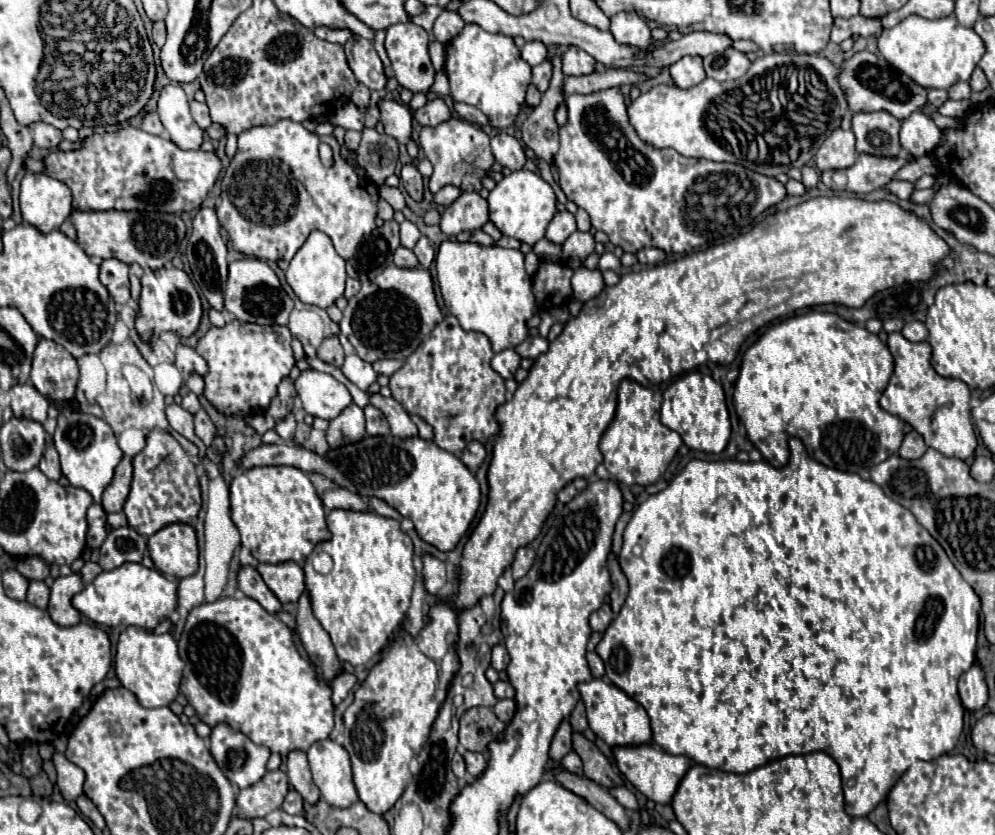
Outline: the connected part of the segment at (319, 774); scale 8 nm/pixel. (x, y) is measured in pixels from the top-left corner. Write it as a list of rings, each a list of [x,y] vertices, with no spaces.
[[[332,739],[316,741],[308,749],[312,779],[320,789],[322,799],[332,807],[350,807],[358,801],[352,781],[350,757],[342,745]]]

